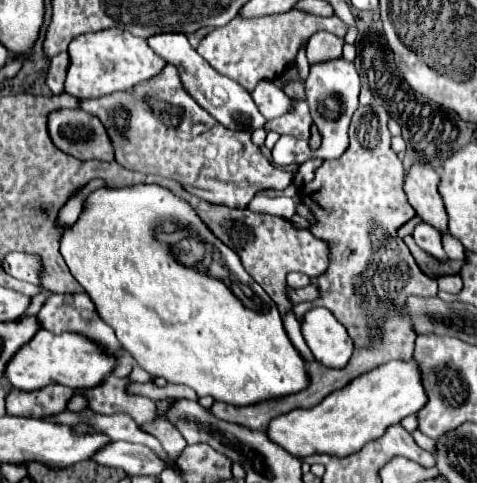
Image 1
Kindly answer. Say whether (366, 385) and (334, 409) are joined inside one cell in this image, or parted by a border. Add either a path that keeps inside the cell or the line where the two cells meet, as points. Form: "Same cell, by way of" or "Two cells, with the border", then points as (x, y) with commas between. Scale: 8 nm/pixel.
Same cell, by way of (353, 398)

